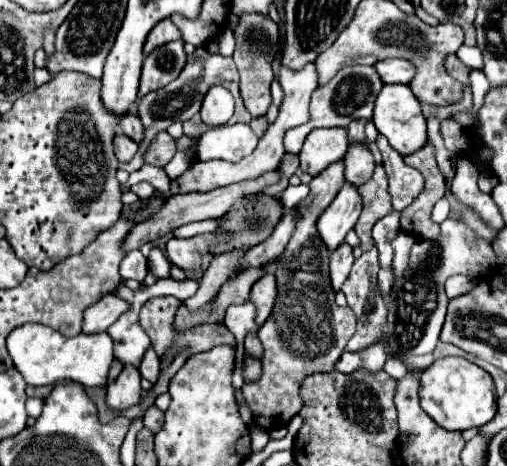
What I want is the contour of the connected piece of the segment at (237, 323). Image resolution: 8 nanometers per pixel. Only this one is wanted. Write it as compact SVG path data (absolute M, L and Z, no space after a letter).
M251 301L243 303L243 305L231 305L227 309L225 321L227 329L235 335L237 341L237 359L235 360L235 369L232 384L235 389L240 389L244 384L242 375L242 363L244 356L244 339L249 331L257 331L255 325L255 305Z

